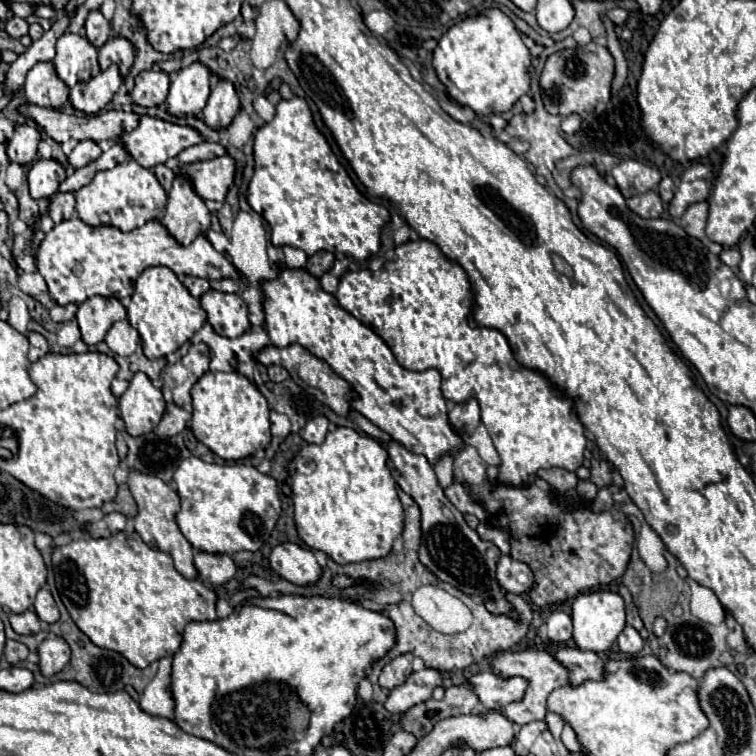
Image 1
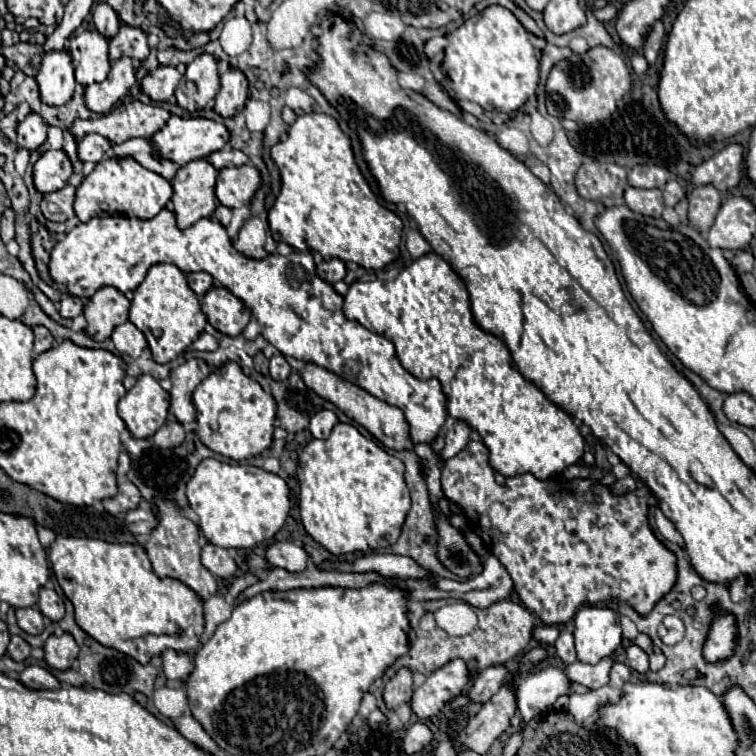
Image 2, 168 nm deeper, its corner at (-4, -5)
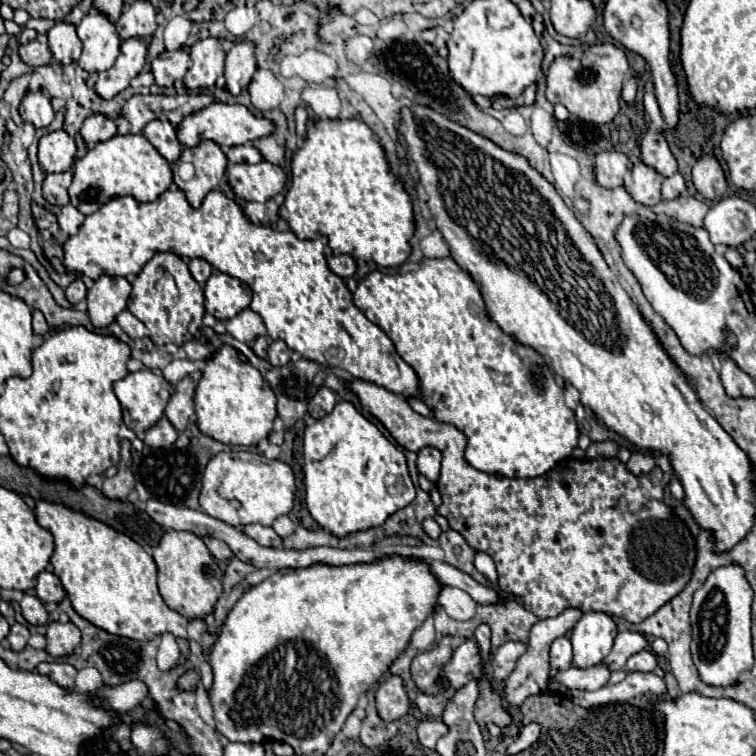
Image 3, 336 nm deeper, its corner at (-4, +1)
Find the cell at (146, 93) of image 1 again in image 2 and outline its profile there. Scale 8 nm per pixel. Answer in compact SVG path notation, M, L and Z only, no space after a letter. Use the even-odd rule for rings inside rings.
M157 67L155 71L147 73L141 81L141 89L151 101L169 101L175 93L175 87L181 79L181 73L175 67Z

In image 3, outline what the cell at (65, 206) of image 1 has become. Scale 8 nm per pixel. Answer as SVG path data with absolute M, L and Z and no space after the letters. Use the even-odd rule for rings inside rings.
M63 171L63 173L47 173L45 181L43 181L43 197L51 203L51 205L67 205L69 203L69 193L67 187L71 185L71 171Z

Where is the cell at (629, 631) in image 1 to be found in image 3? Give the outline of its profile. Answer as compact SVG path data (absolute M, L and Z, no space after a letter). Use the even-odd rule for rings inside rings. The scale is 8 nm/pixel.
M641 651L635 653L629 661L627 661L627 671L641 671L641 673L649 673L657 667L657 657L651 651Z

